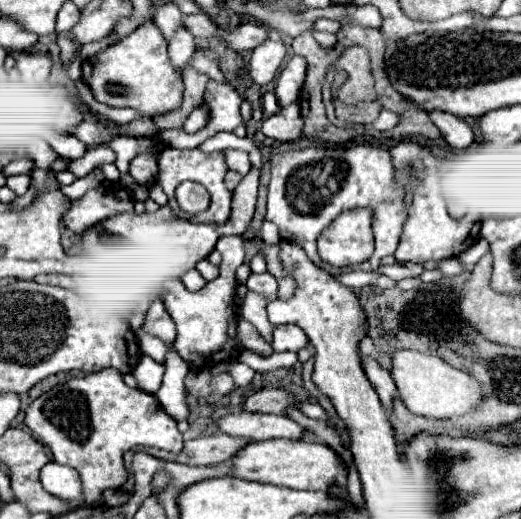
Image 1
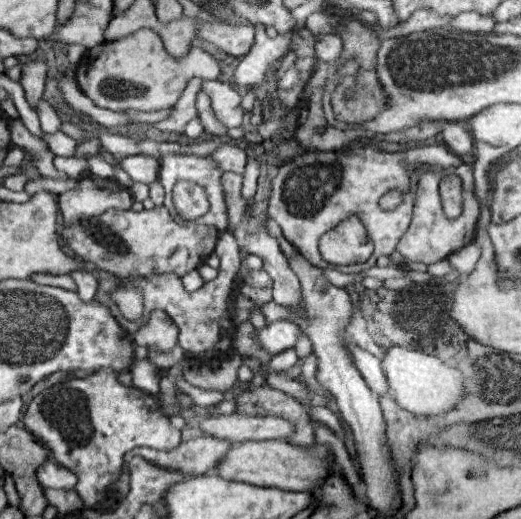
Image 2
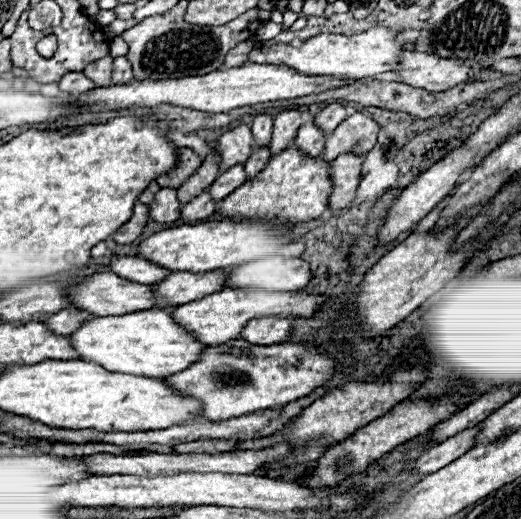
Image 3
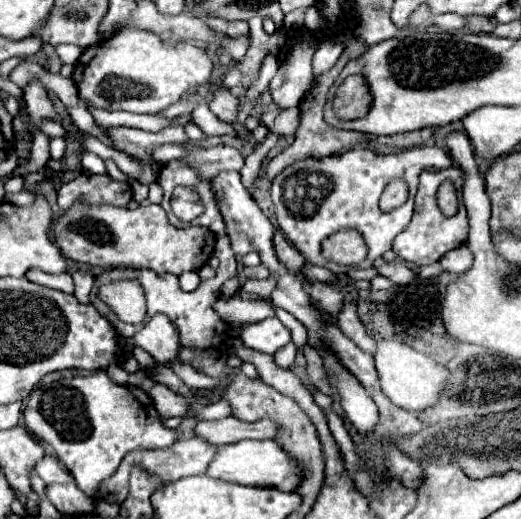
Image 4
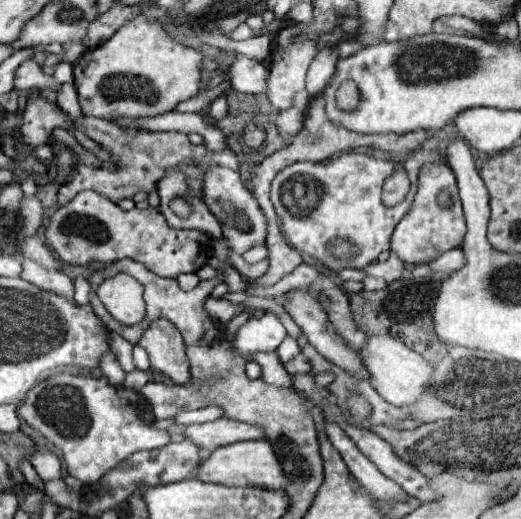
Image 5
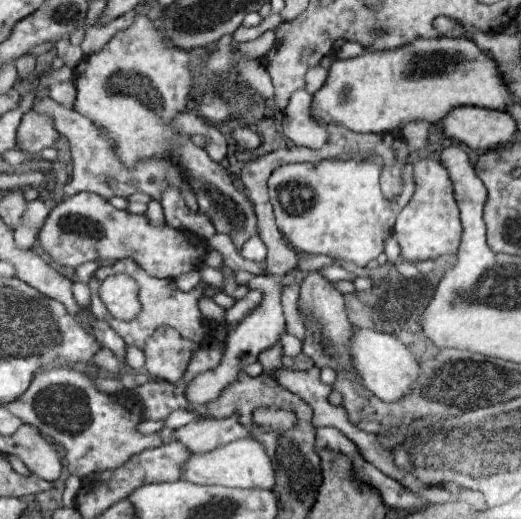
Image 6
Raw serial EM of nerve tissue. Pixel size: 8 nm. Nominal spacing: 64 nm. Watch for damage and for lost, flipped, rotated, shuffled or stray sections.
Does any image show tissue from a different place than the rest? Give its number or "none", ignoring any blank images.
3

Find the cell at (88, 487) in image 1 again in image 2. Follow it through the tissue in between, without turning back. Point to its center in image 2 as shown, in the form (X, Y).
(90, 423)

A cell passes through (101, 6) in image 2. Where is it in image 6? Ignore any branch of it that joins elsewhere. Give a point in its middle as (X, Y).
(58, 18)

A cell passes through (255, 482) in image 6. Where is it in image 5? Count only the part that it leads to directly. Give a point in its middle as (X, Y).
(247, 464)

